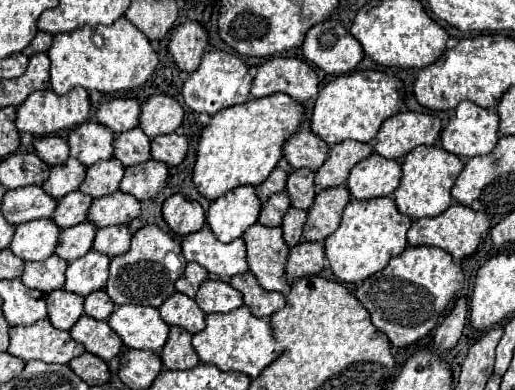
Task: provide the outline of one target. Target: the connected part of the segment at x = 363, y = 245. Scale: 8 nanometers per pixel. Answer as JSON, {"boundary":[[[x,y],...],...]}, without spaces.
{"boundary":[[[377,197],[369,201],[353,199],[343,211],[339,229],[325,241],[325,255],[331,263],[331,271],[343,283],[363,283],[373,273],[379,273],[391,257],[405,251],[409,227],[411,219],[397,209],[397,203],[391,197]]]}

